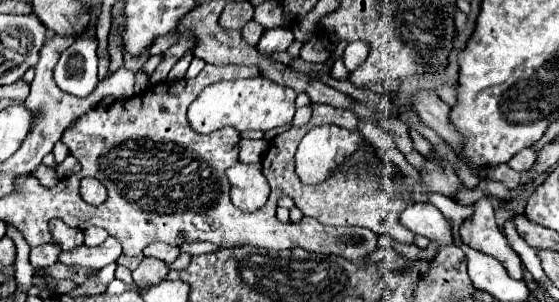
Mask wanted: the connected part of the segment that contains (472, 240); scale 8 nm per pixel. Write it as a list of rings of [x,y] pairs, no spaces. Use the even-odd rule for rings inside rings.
[[[482,198],[474,204],[474,210],[476,214],[472,214],[472,218],[460,224],[462,240],[484,254],[500,258],[500,262],[506,262],[508,270],[520,270],[520,260],[514,258],[514,252],[510,252],[510,246],[506,244],[504,236],[496,226],[492,204],[486,198]]]

